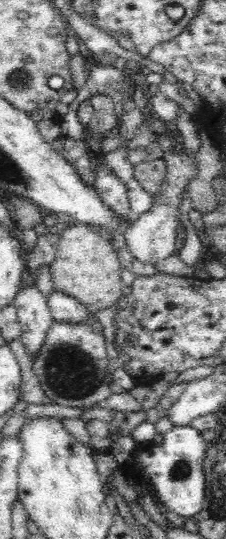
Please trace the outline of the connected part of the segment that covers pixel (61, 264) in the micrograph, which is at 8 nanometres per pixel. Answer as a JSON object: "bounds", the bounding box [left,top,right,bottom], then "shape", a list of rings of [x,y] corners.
{"bounds":[49,224,124,310],"shape":[[[84,224],[61,227],[55,257],[49,265],[53,289],[70,295],[94,310],[106,309],[122,296],[124,283],[120,279],[119,252],[110,241],[104,239]]]}

